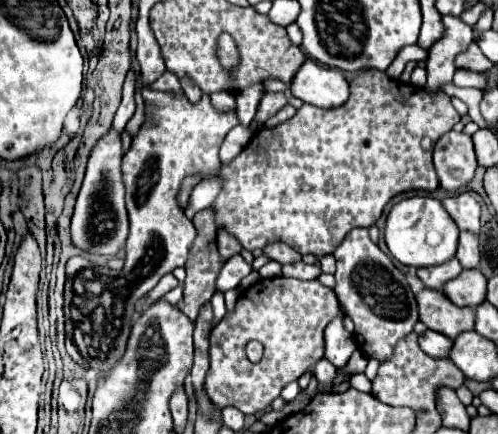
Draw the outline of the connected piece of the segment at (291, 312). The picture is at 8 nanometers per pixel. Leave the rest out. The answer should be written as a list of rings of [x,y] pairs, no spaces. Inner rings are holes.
[[[273,277],[273,279],[259,279],[255,285],[251,285],[247,291],[243,291],[237,299],[237,305],[233,311],[229,311],[219,325],[211,331],[209,337],[209,355],[211,355],[211,367],[205,377],[205,393],[209,401],[217,409],[235,407],[241,413],[261,413],[265,411],[273,399],[279,397],[281,389],[297,381],[303,373],[311,371],[319,359],[325,355],[325,339],[323,331],[325,327],[337,317],[339,301],[335,293],[321,285],[319,281],[299,281],[299,279],[285,279],[285,277]],[[249,341],[261,341],[265,347],[263,359],[253,365],[245,355],[245,345]]]

